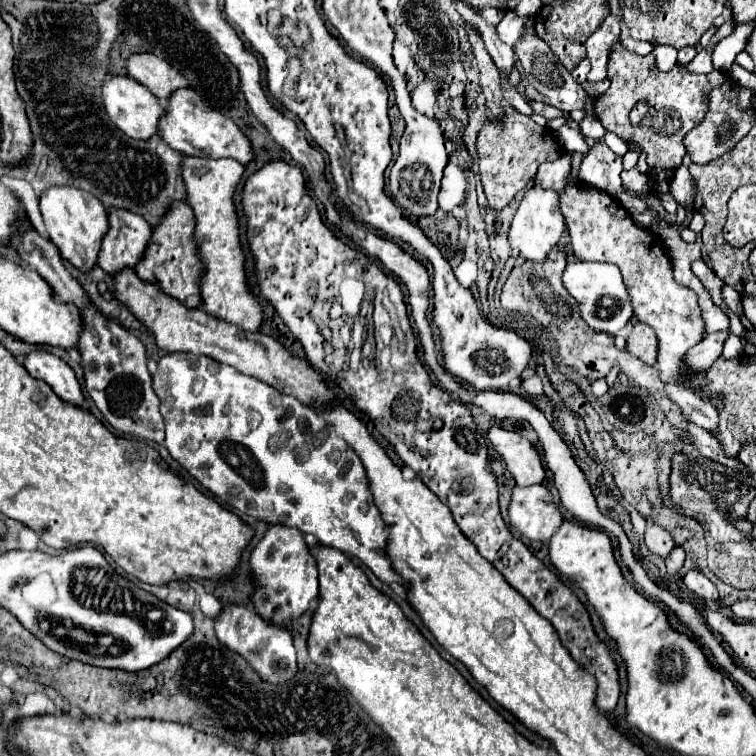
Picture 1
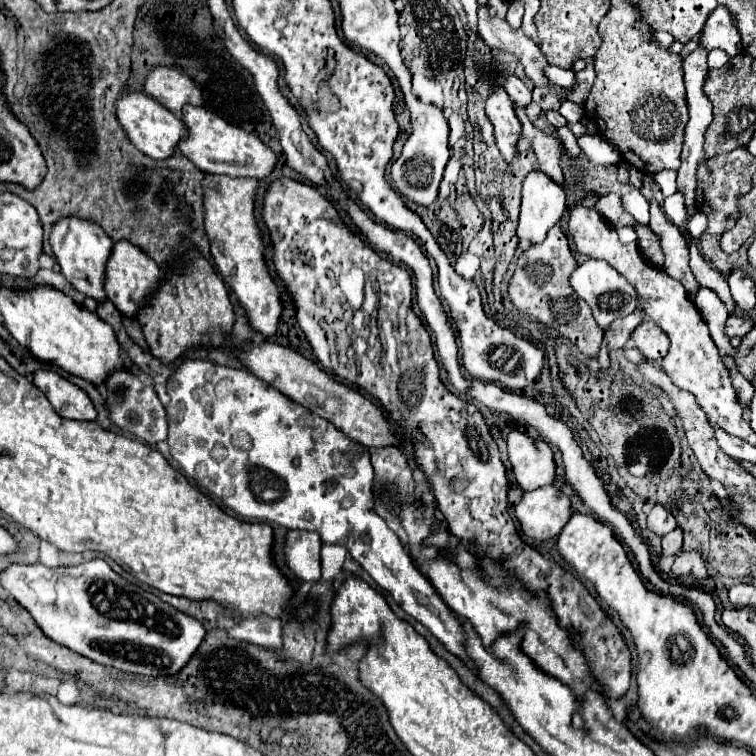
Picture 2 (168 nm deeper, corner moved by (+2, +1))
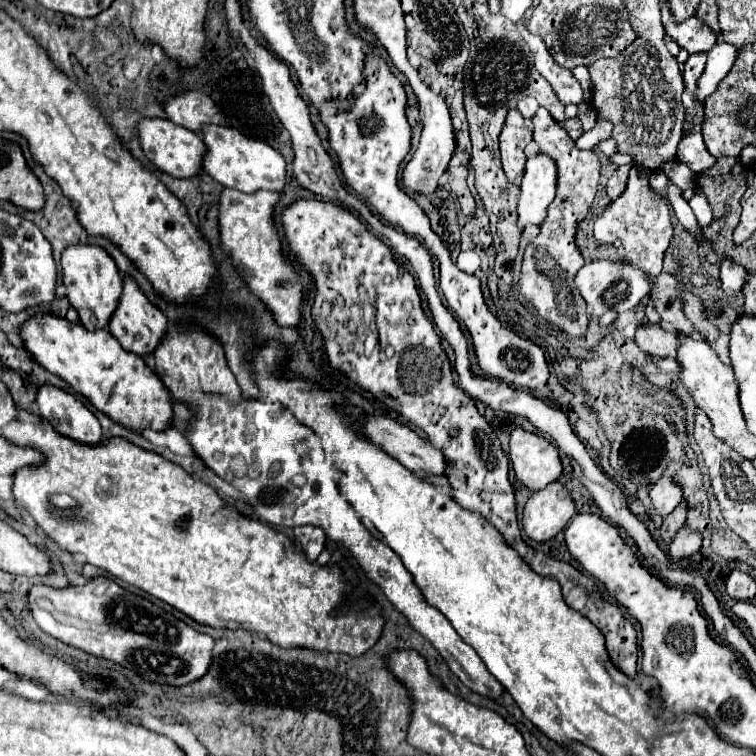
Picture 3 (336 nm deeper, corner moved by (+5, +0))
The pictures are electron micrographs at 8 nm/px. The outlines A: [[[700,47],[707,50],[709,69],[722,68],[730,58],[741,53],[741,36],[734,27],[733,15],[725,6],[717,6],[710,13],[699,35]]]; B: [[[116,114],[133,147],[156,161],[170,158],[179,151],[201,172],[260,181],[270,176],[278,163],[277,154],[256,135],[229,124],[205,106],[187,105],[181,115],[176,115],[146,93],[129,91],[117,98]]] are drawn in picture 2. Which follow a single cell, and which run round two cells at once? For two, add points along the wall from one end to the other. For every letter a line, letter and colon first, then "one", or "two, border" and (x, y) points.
A: two, border (707, 52), (711, 49), (719, 48), (730, 57)
B: two, border (181, 115), (180, 117), (185, 125), (187, 134), (177, 144), (177, 150)

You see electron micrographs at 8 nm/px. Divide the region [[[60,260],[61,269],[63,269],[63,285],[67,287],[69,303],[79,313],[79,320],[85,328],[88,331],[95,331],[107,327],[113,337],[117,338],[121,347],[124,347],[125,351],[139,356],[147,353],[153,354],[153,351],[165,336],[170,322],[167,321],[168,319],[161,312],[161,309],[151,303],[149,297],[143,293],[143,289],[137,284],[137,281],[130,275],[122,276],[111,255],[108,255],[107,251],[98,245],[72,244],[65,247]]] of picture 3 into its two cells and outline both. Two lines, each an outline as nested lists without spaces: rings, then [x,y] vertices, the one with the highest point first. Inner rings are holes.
[[[72,244],[65,247],[60,260],[63,285],[67,287],[70,305],[79,313],[80,322],[88,331],[106,328],[115,312],[123,285],[123,276],[114,259],[98,245]]]
[[[124,275],[121,296],[119,296],[115,312],[112,313],[107,326],[109,332],[121,344],[121,347],[124,347],[125,351],[139,356],[147,353],[153,354],[153,351],[166,334],[170,323],[167,320],[161,309],[151,303],[149,297],[143,293],[143,289],[139,287],[137,281],[130,275]]]

